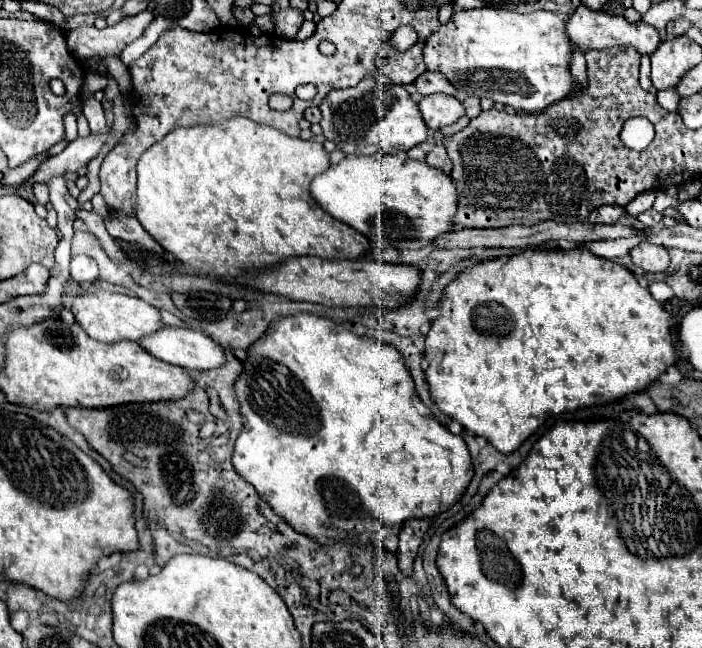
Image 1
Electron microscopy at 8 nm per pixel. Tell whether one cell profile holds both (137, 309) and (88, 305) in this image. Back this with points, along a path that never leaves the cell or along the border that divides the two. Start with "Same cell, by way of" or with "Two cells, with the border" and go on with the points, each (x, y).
Same cell, by way of (113, 312)

